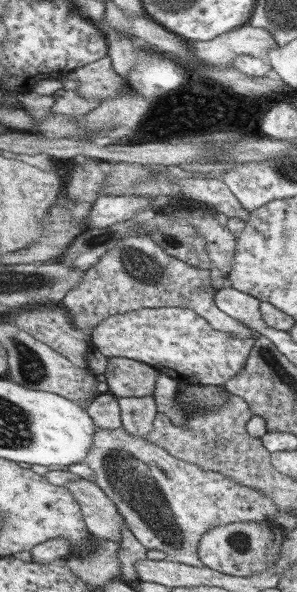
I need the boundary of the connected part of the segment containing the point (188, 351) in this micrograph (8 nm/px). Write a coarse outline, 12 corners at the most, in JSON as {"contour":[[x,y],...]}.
{"contour":[[185,307],[109,315],[105,359],[133,359],[189,385],[223,387],[259,333],[213,329]]}

